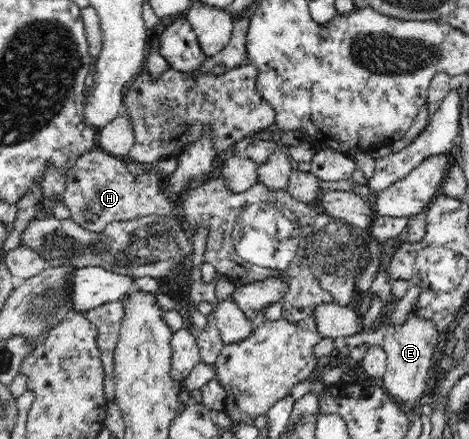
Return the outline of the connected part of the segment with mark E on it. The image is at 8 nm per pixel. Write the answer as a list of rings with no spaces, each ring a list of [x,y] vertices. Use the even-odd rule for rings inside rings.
[[[387,308],[385,313],[380,317],[377,329],[369,331],[369,333],[359,332],[357,334],[333,338],[335,346],[335,355],[349,352],[354,347],[363,343],[375,344],[382,347],[386,353],[386,372],[382,377],[383,389],[391,396],[403,409],[409,412],[409,421],[412,419],[415,404],[425,393],[427,387],[427,379],[430,378],[429,370],[431,368],[431,359],[433,353],[438,348],[444,337],[438,332],[433,320],[421,318],[417,316],[413,308],[408,313],[408,317],[404,324],[394,325],[392,327],[388,322],[388,316],[393,312],[393,308]]]

